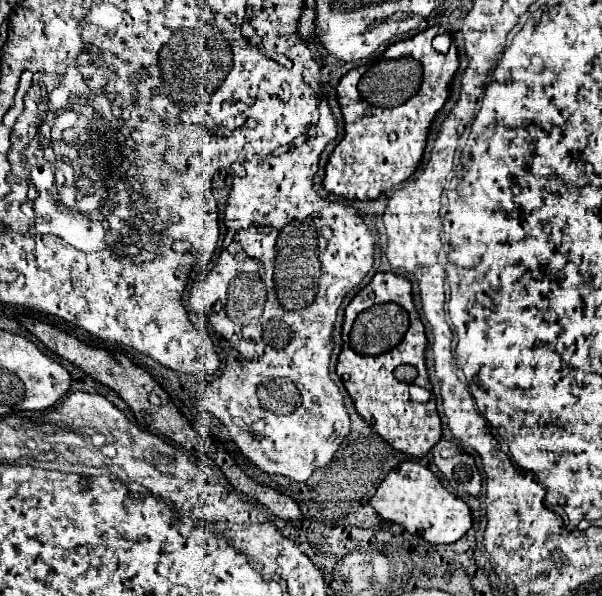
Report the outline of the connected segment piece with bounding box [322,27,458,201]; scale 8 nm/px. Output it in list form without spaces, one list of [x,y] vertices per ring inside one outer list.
[[[432,27],[418,33],[416,51],[406,53],[408,59],[416,59],[416,63],[420,63],[420,91],[416,91],[416,95],[412,95],[412,99],[408,99],[404,107],[376,111],[376,107],[360,103],[360,99],[356,99],[356,79],[360,79],[360,67],[348,71],[340,79],[336,97],[344,117],[344,139],[336,145],[326,163],[322,187],[328,193],[356,201],[372,201],[386,189],[406,181],[416,171],[426,147],[428,127],[448,99],[448,83],[458,69],[456,45],[452,45],[446,55],[438,53],[430,45],[432,37],[438,33],[444,33],[444,29]]]

